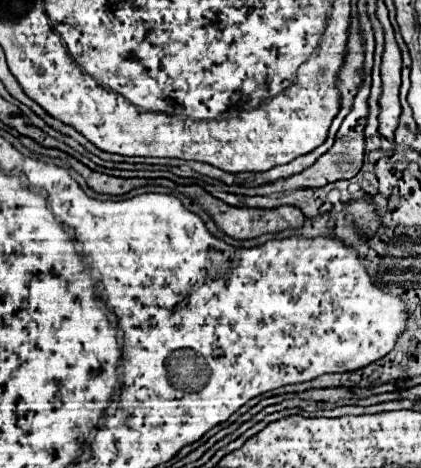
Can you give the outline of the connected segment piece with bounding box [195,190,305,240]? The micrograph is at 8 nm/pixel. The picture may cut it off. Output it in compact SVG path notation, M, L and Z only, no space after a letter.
M205 190L199 192L197 200L195 200L217 224L219 230L223 230L227 236L235 238L235 240L249 240L249 238L257 238L261 234L275 234L275 232L283 232L287 228L301 228L305 222L305 216L299 208L295 206L281 206L281 208L273 208L273 210L261 210L261 208L235 208L229 206L217 198L213 198L211 194L207 194Z

